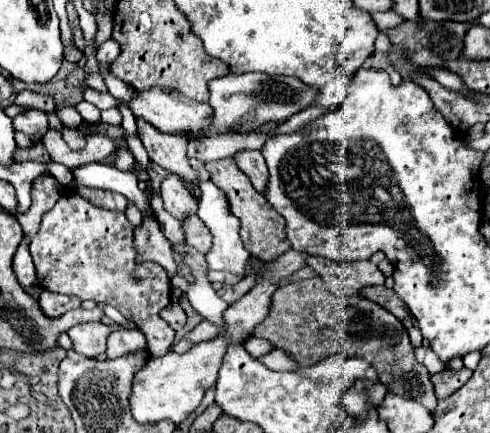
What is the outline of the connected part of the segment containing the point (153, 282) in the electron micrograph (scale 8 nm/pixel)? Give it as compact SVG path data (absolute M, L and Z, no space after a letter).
M63 194L57 204L43 214L41 230L29 244L39 282L45 290L57 294L73 294L81 298L91 298L97 304L111 304L129 320L141 320L141 332L147 336L151 356L163 356L173 340L175 330L159 318L159 312L171 302L171 286L167 282L167 272L155 262L137 262L133 244L133 226L123 212L103 210L93 206L75 194Z

